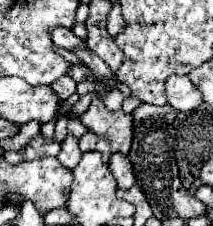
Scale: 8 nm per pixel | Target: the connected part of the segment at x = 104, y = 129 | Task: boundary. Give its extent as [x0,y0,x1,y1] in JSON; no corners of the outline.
[80,98,134,152]

